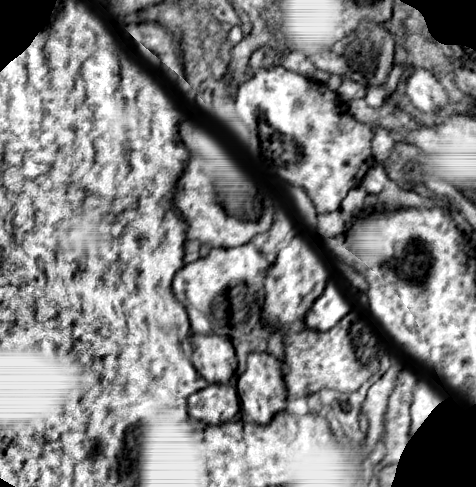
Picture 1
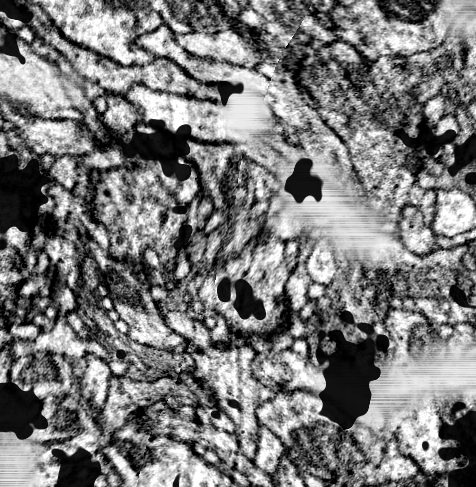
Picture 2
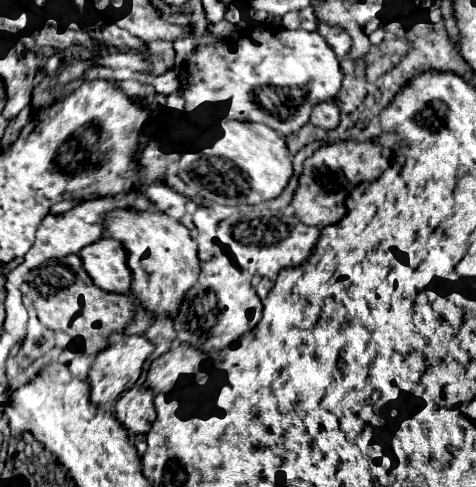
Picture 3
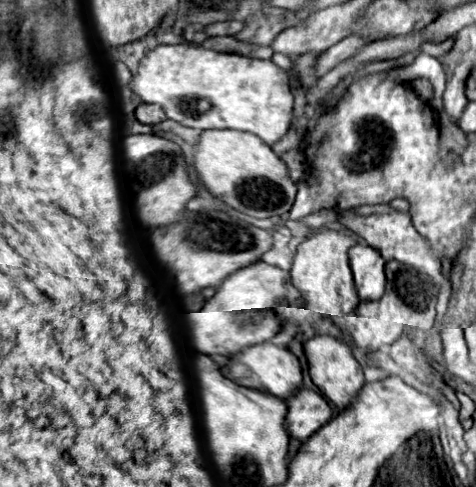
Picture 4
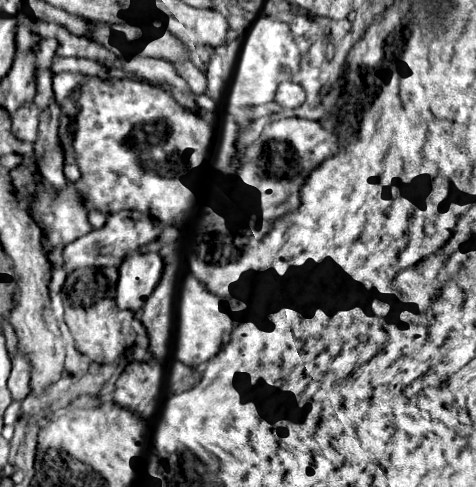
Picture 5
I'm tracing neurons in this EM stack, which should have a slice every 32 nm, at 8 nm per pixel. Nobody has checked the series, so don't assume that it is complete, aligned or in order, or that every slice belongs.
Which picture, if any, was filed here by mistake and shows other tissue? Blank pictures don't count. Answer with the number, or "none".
2

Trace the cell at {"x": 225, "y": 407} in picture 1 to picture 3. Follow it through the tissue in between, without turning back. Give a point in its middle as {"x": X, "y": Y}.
{"x": 136, "y": 409}

